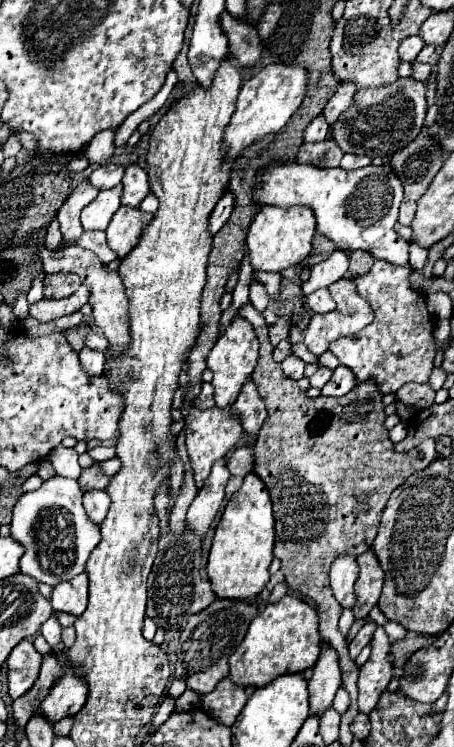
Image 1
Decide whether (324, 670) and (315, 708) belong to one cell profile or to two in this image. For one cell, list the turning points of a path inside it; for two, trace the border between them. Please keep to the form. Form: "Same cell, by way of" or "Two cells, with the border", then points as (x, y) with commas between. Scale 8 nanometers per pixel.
Same cell, by way of (317, 700)

